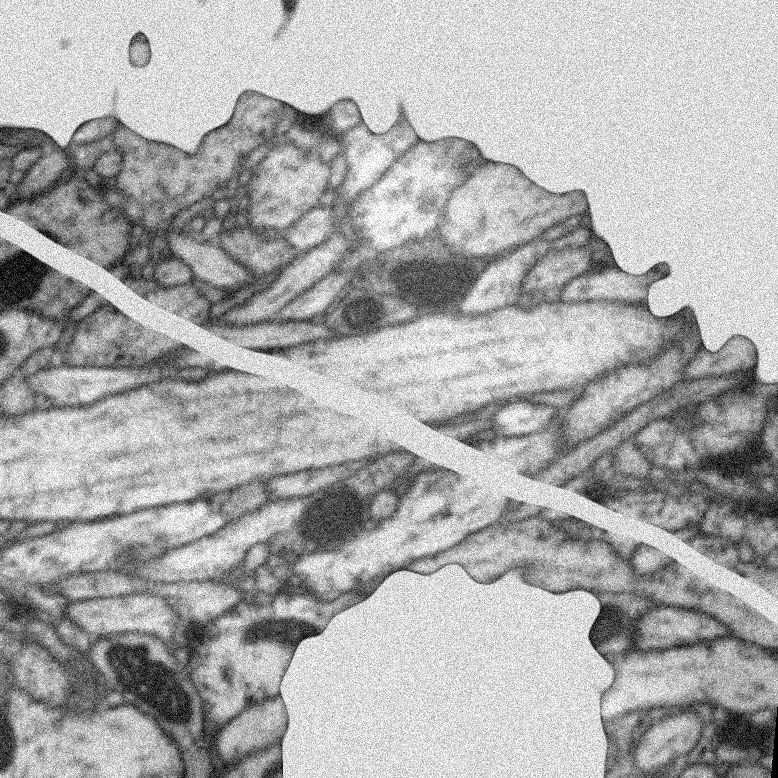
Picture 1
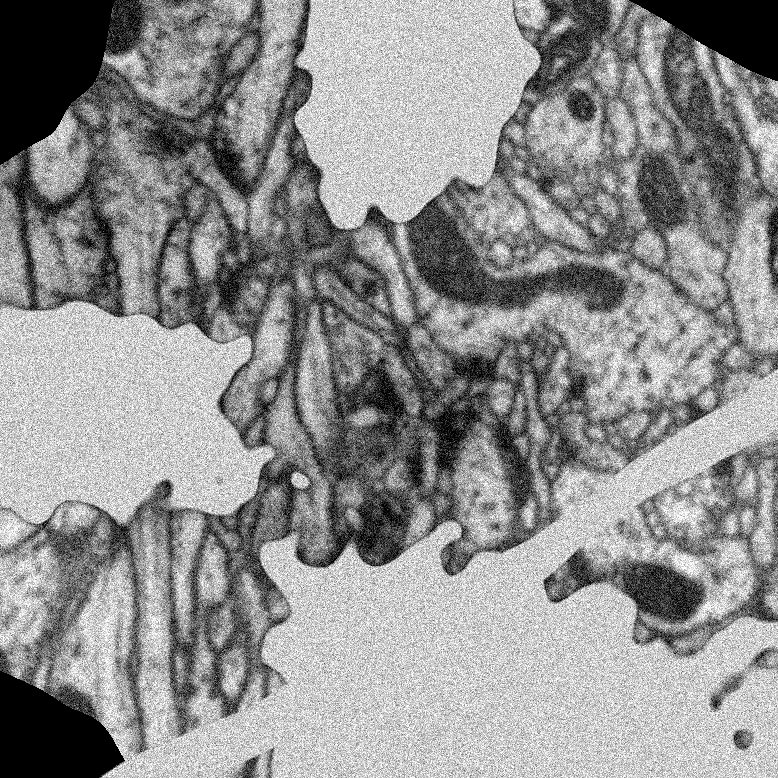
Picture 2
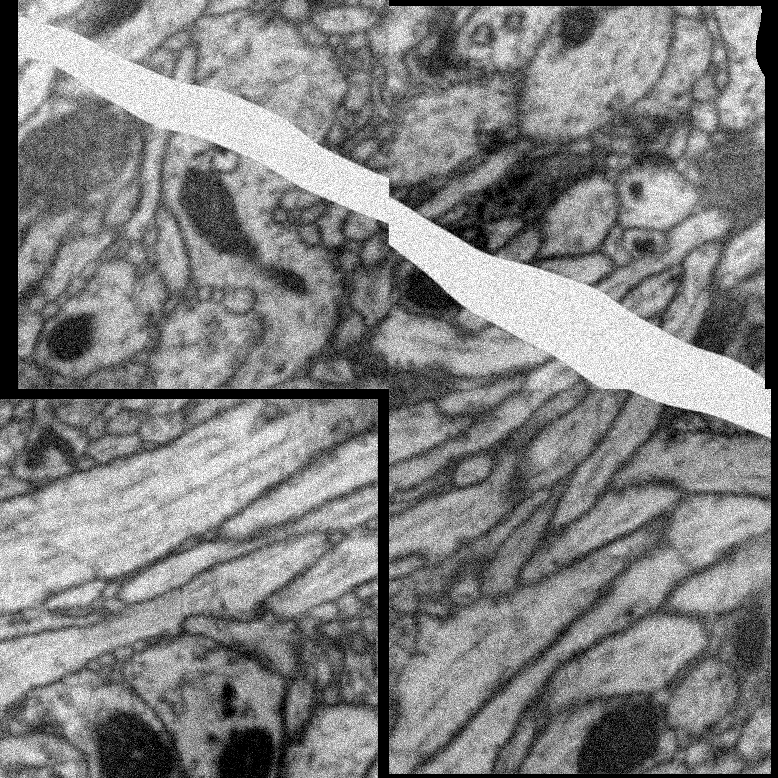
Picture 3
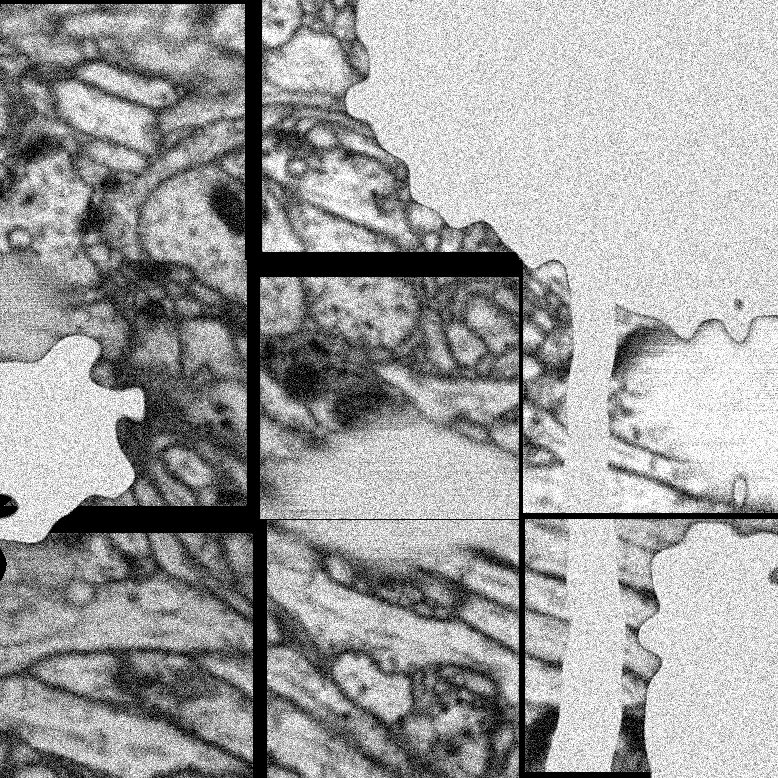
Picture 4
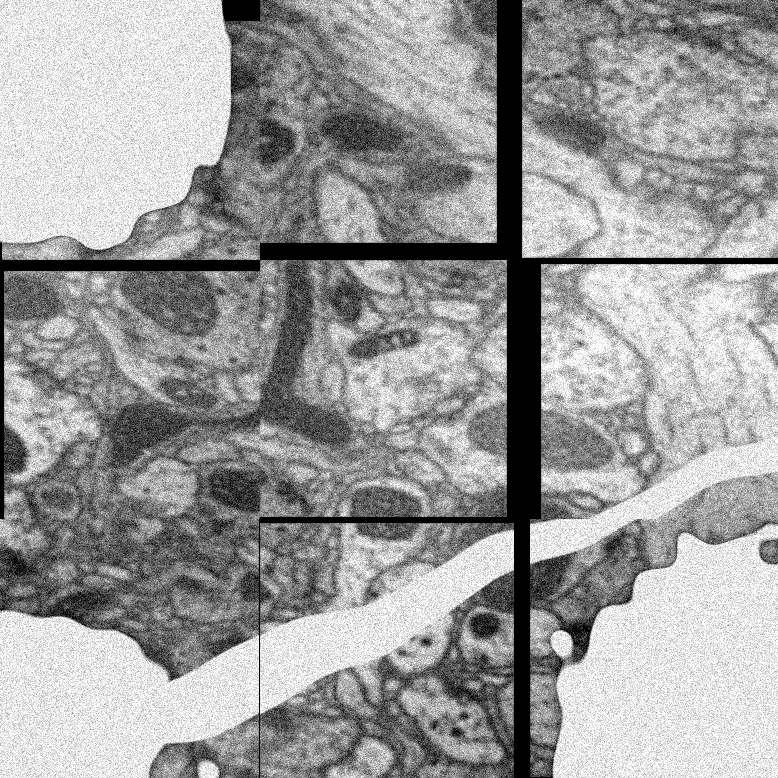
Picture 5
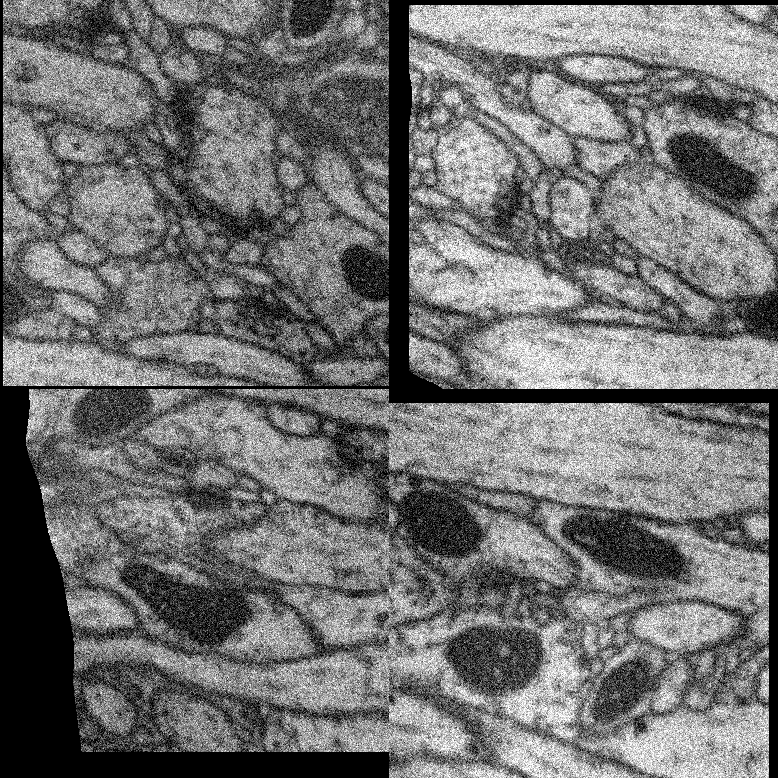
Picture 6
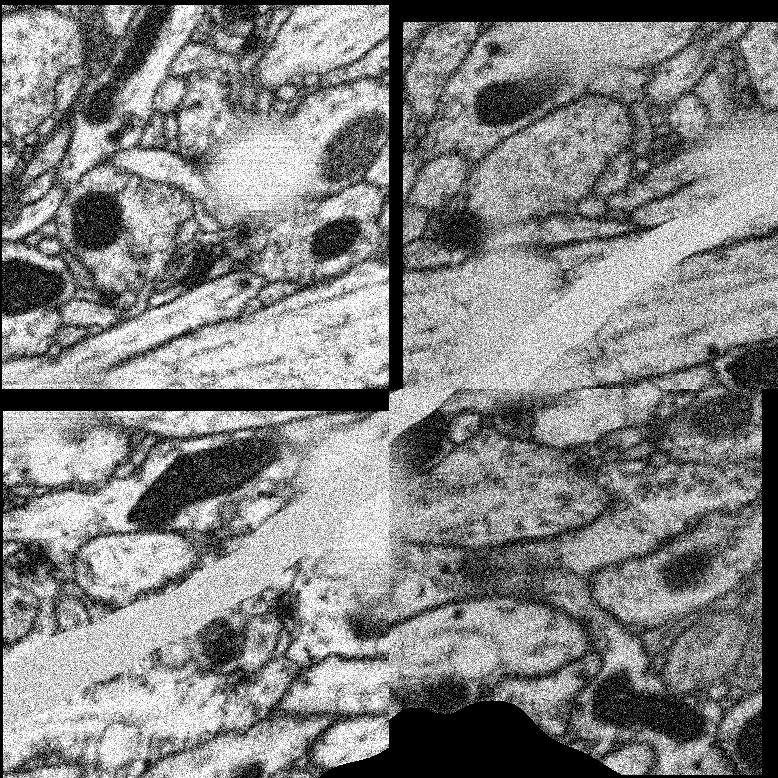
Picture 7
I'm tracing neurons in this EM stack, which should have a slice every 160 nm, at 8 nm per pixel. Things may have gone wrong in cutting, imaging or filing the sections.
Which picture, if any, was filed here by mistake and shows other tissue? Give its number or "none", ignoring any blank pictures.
5

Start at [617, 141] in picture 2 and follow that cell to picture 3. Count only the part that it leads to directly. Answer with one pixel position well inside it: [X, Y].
[71, 261]

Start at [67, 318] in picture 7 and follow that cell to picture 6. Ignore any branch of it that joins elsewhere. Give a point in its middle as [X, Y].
[346, 372]

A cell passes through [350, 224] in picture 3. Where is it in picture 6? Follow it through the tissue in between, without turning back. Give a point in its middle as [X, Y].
[74, 246]

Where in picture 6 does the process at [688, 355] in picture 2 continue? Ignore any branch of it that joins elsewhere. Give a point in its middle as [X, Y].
[226, 164]

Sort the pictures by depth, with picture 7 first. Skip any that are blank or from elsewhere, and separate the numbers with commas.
7, 6, 1, 4, 3, 2

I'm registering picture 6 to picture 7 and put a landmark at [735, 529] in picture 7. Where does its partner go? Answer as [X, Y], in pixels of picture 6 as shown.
[142, 579]

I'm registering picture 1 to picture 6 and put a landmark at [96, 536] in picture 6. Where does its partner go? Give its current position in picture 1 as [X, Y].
[701, 539]

